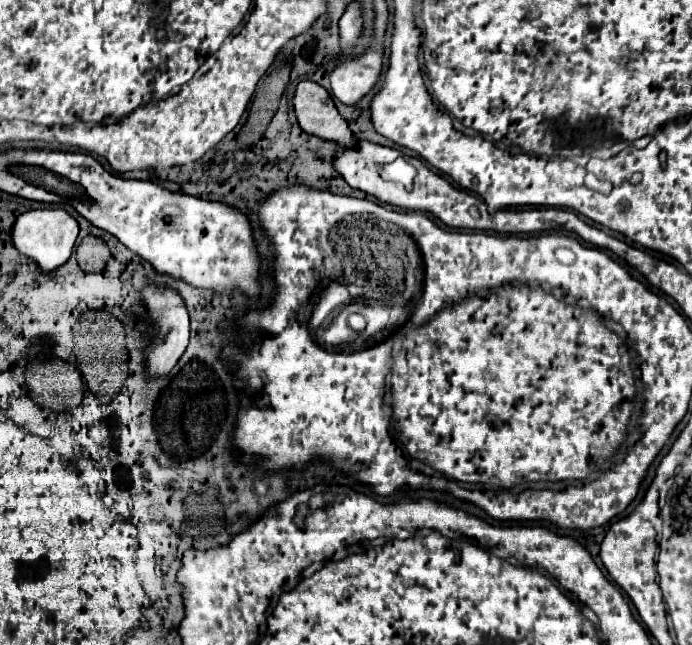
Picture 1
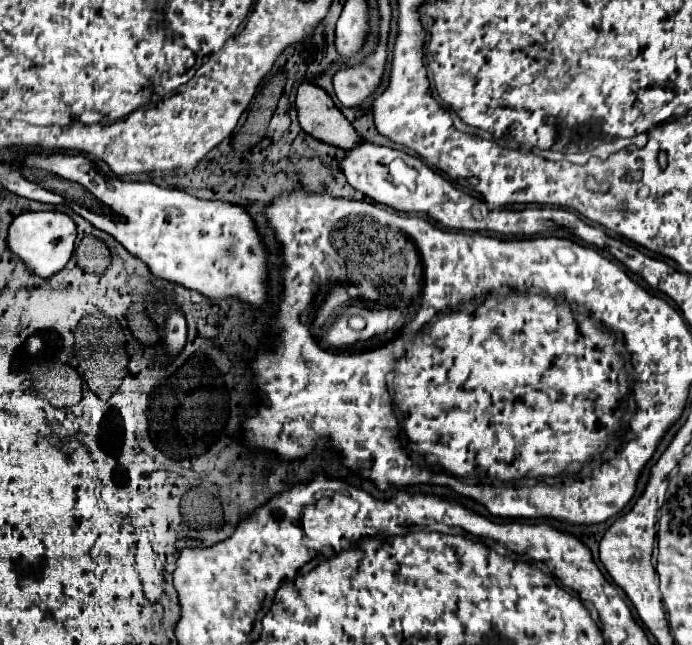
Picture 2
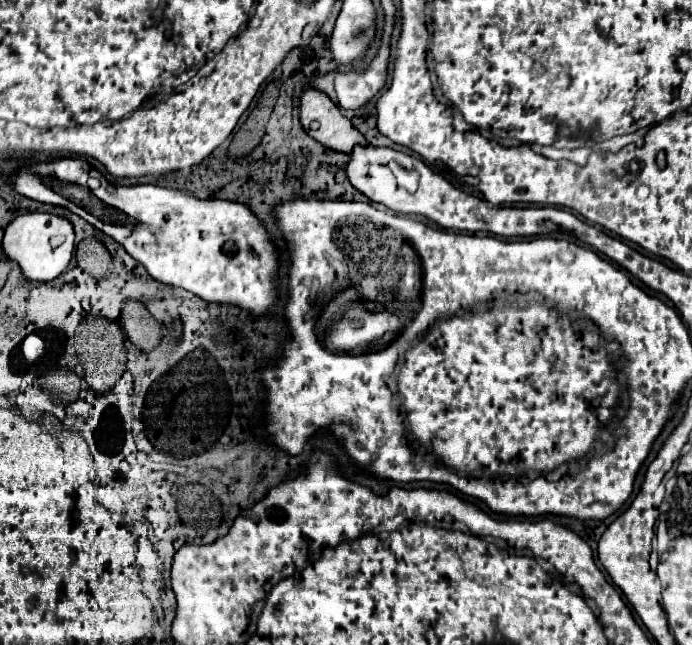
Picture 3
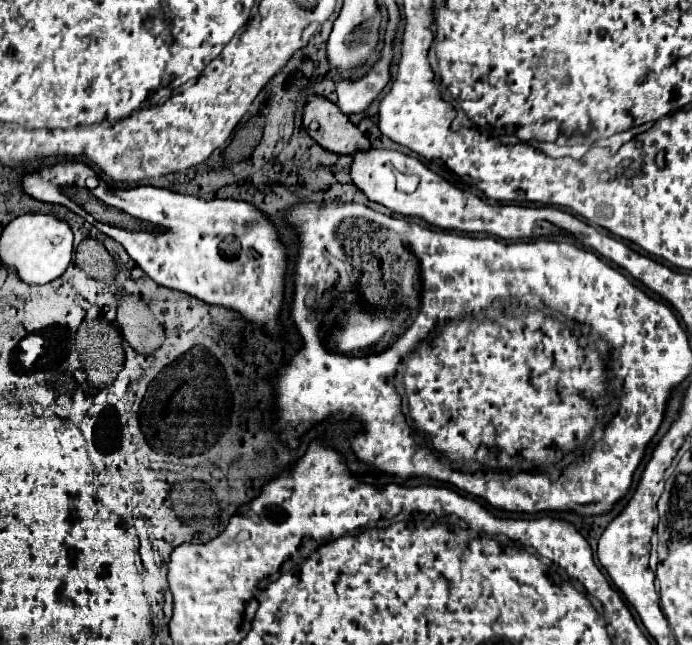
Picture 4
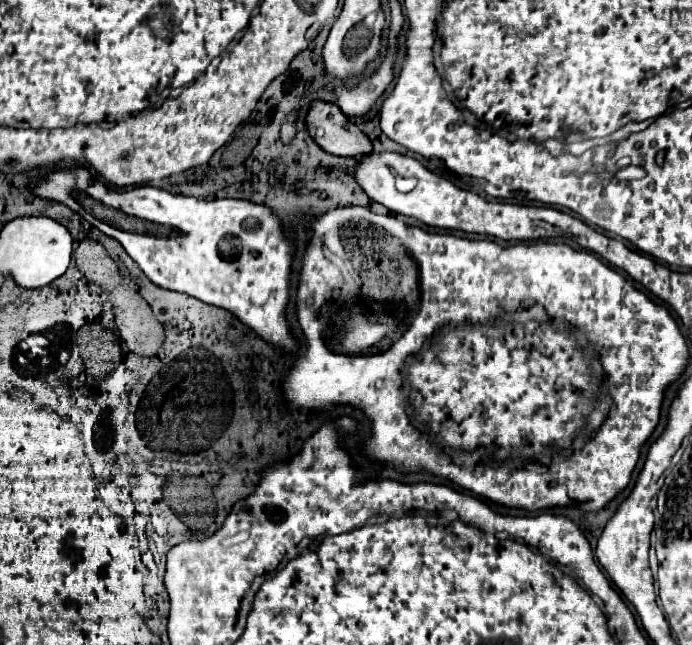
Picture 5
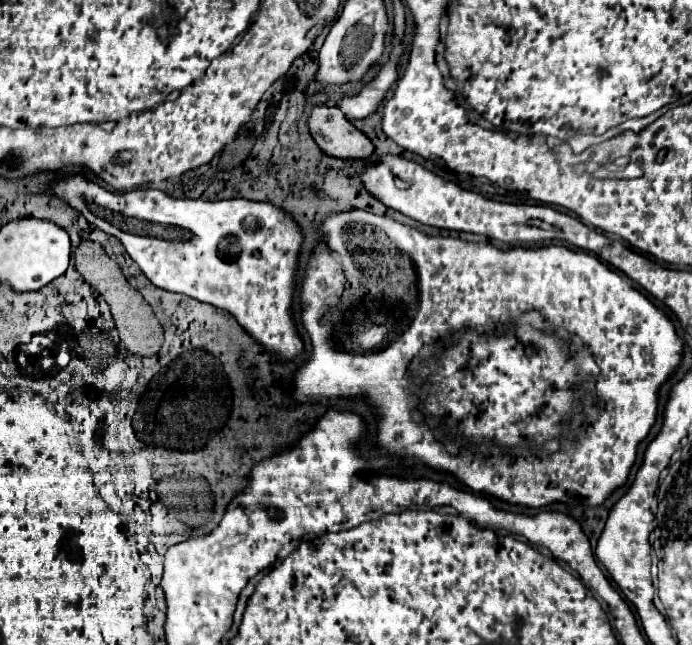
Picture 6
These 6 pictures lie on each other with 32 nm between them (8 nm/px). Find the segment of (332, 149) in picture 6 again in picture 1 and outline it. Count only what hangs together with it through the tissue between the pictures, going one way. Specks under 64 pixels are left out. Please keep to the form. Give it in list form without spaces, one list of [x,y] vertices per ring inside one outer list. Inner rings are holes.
[[[300,82],[294,92],[294,110],[304,132],[350,148],[356,142],[348,122],[340,116],[332,96],[314,82]]]

